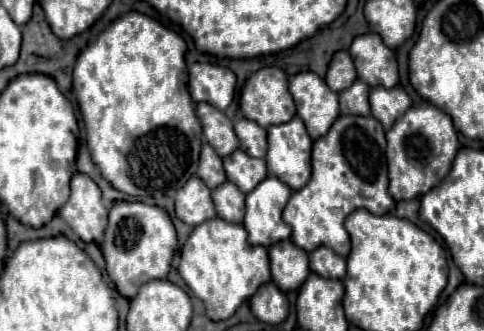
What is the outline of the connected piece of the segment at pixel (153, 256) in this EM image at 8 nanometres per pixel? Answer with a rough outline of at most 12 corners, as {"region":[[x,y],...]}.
{"region":[[111,206],[101,252],[121,296],[167,278],[175,226],[163,208]]}

